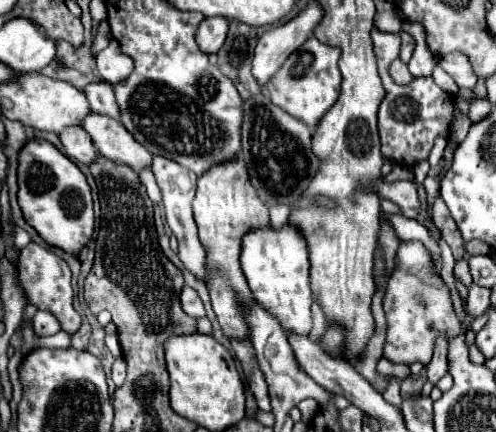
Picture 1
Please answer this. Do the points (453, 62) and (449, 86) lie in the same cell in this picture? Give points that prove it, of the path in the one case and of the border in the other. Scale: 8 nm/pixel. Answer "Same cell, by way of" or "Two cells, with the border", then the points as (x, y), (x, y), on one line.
Two cells, with the border (437, 64), (456, 81), (456, 85), (460, 88)

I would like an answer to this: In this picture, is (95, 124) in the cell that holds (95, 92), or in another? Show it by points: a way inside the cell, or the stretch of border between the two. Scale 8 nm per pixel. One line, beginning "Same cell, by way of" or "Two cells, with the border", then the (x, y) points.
Two cells, with the border (91, 110), (95, 111), (96, 113), (101, 113), (103, 116), (113, 117), (113, 120), (120, 120)

